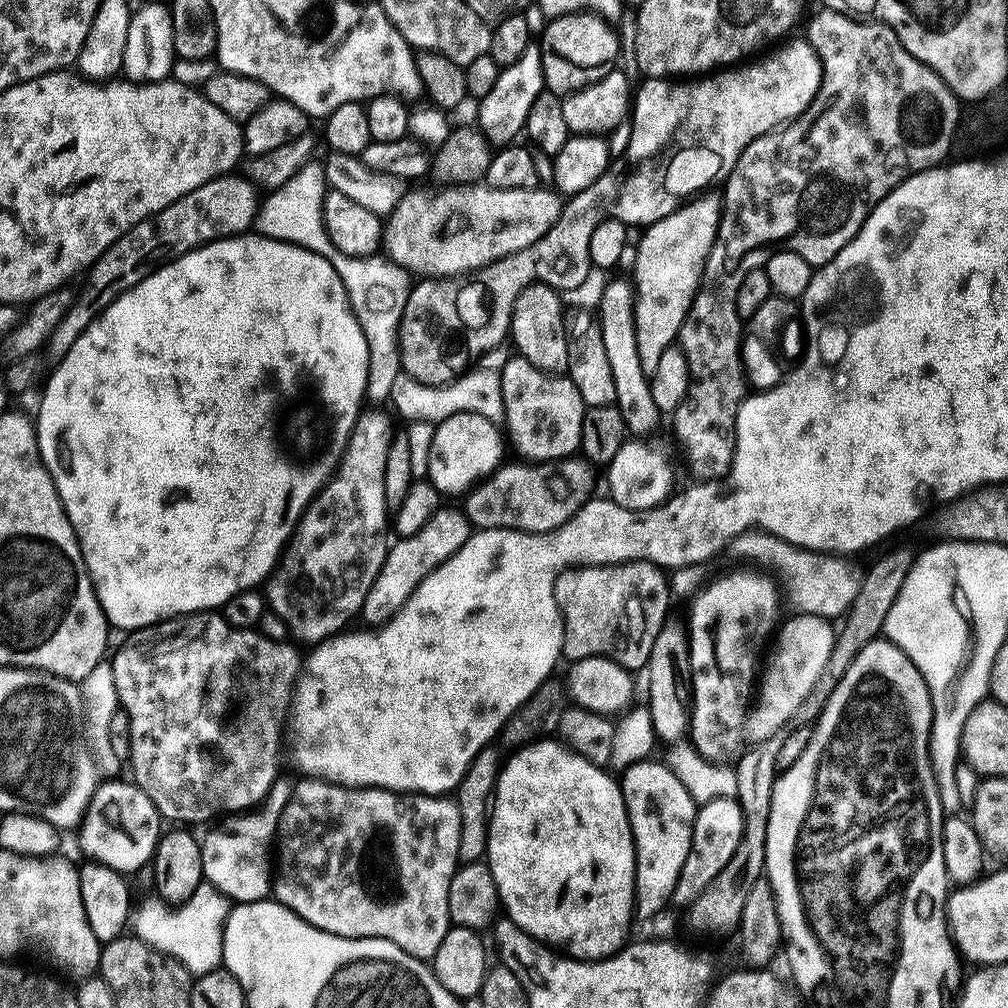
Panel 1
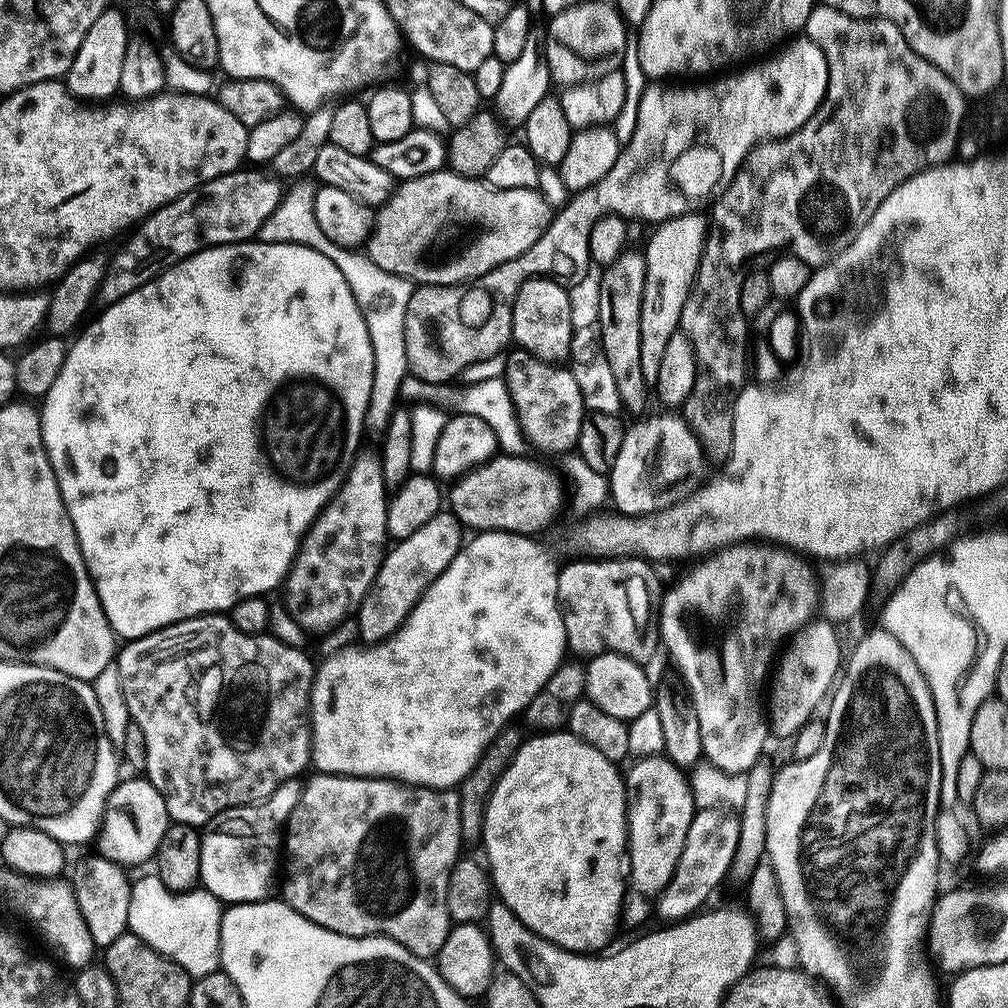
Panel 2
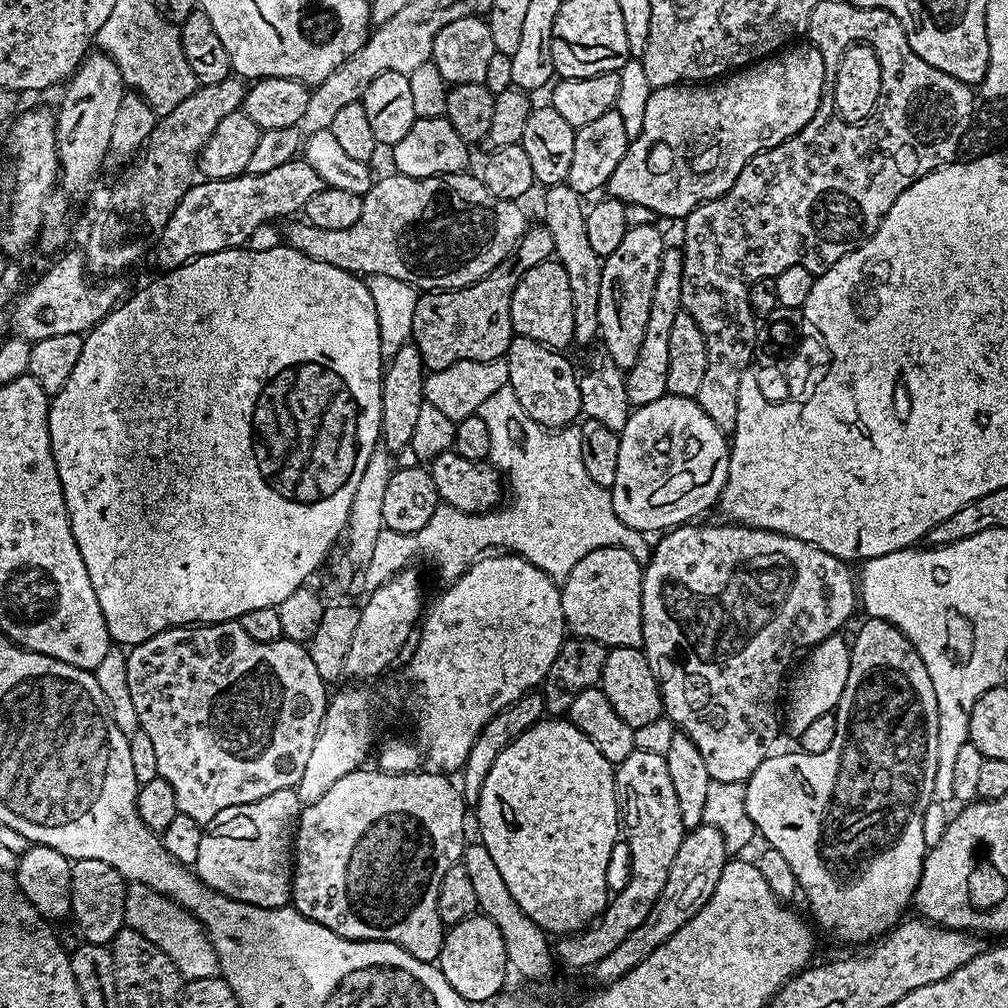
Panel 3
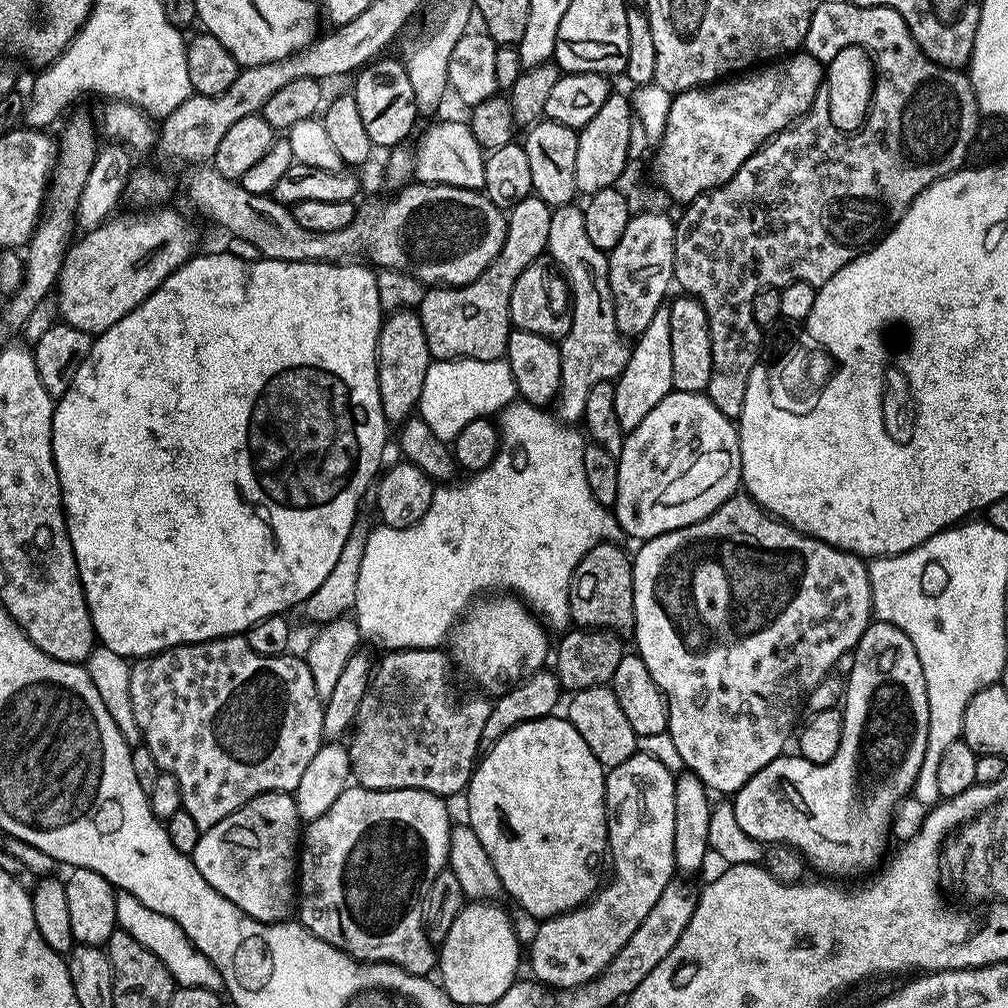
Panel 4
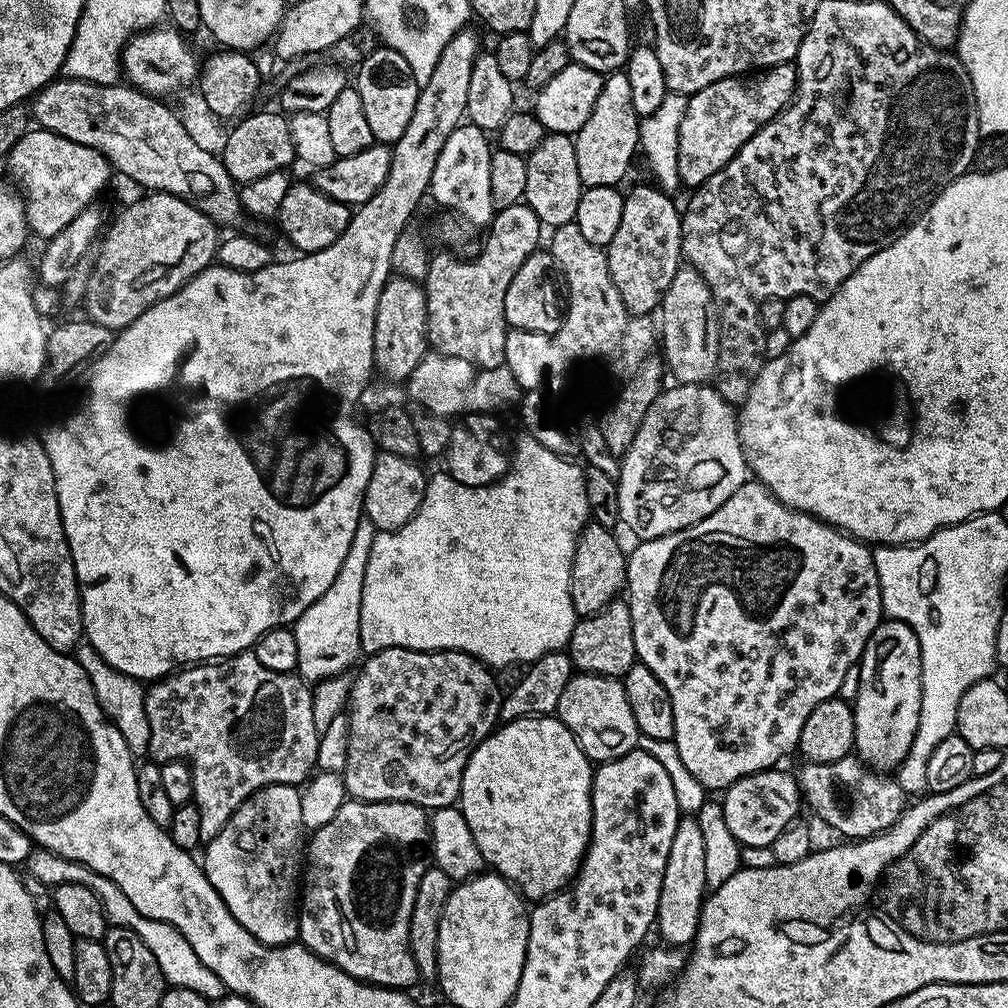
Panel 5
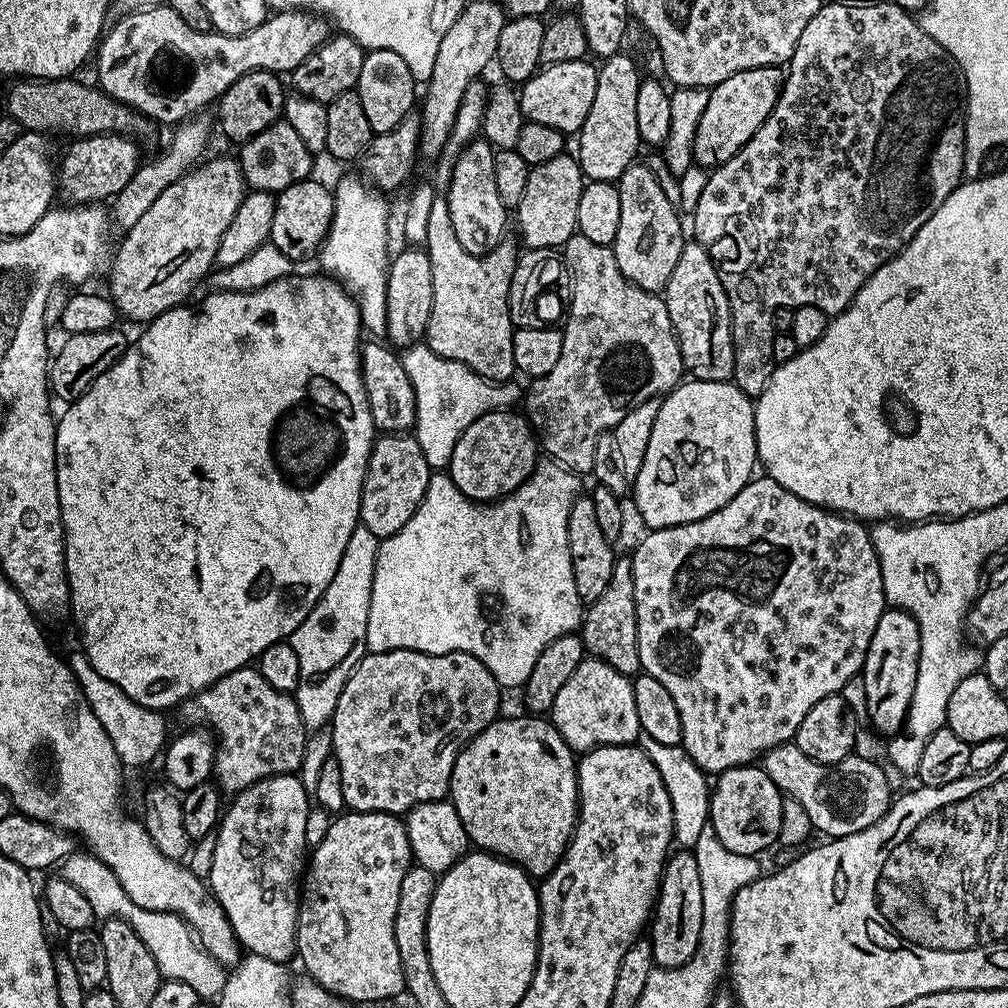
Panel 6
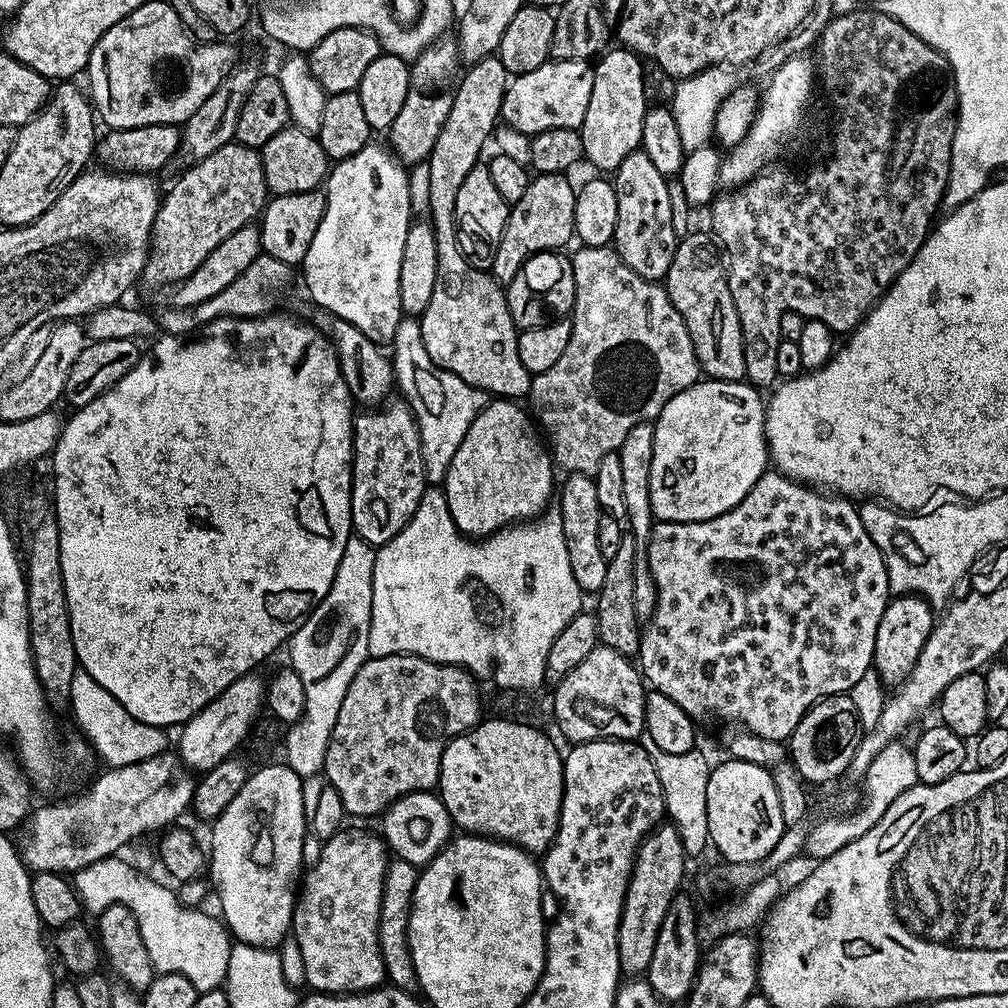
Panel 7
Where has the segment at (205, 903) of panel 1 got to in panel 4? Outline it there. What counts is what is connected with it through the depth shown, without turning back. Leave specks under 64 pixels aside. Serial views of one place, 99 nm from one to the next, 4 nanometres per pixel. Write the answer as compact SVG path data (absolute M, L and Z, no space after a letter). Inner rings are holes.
M117 891L116 922L119 931L128 932L134 938L138 938L138 942L142 942L142 946L146 946L150 954L154 954L163 962L179 987L202 986L215 992L220 992L224 988L222 974L218 974L210 958L206 958L206 954L202 954L193 946L190 938L186 938L184 931L173 920L150 910L150 906L142 906L142 902L134 898L134 894Z

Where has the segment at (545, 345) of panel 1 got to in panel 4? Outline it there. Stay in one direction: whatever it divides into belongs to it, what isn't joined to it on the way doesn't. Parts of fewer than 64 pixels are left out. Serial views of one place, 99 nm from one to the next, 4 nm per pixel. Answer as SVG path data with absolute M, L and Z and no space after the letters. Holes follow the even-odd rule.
M541 258L522 270L510 294L508 319L511 327L521 332L542 334L547 340L557 342L564 339L572 325L572 293L568 290L564 273L551 259Z

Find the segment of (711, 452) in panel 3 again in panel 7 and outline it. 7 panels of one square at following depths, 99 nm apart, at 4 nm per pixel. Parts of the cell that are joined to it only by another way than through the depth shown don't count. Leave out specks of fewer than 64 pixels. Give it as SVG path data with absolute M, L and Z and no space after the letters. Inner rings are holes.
M711 378L701 379L694 386L690 386L686 390L679 392L674 398L670 398L670 402L666 402L666 406L661 410L660 415L654 421L656 429L650 432L650 448L652 444L652 461L648 464L648 496L646 502L652 508L653 517L659 518L661 521L672 520L676 524L689 524L695 520L709 520L715 516L721 516L724 512L730 511L734 506L738 506L738 502L742 502L742 498L746 498L746 494L750 494L750 490L754 486L754 482L758 482L758 478L762 478L764 472L769 471L770 457L768 454L768 439L764 433L764 414L766 411L765 401L760 400L761 393L757 391L753 385L738 380L713 380ZM724 432L724 468L675 468L672 463L675 460L684 460L687 456L708 456L716 448L716 436L722 435Z

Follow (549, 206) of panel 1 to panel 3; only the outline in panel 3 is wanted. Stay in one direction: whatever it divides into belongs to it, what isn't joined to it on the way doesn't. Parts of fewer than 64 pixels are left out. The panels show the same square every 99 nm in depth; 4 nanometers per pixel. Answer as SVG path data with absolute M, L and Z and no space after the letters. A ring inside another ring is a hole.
M467 171L450 172L447 176L427 176L421 180L415 180L409 176L399 174L391 174L392 176L384 176L373 183L371 190L362 197L364 205L362 206L362 214L358 218L358 222L354 222L354 226L348 226L346 230L322 230L322 226L314 226L307 222L299 222L300 224L292 224L288 228L288 236L286 232L287 247L297 248L302 254L306 254L310 258L314 258L318 262L326 262L330 266L338 266L343 272L353 274L363 274L369 276L389 276L390 278L398 278L402 282L411 284L417 290L451 290L454 288L464 288L468 284L478 282L486 274L490 274L490 270L497 268L512 253L518 241L522 239L526 231L526 223L524 224L524 212L520 209L521 205L515 200L503 200L502 198L494 198L494 194L490 194L486 190L483 179L479 175L468 176Z

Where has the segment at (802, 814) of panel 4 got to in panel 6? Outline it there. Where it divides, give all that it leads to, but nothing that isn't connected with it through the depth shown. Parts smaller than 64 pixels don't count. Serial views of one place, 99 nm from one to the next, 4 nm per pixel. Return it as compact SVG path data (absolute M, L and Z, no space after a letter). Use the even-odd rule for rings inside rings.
M886 610L882 618L878 618L878 626L874 630L874 638L870 638L862 669L862 687L868 703L866 719L878 731L896 734L905 727L919 672L920 627L910 612ZM745 766L742 768L731 768L719 773L715 777L714 787L711 789L712 810L710 822L722 838L722 846L726 850L734 850L734 854L746 854L756 856L757 854L771 849L777 843L780 834L780 823L782 822L782 793L767 776L760 766Z

